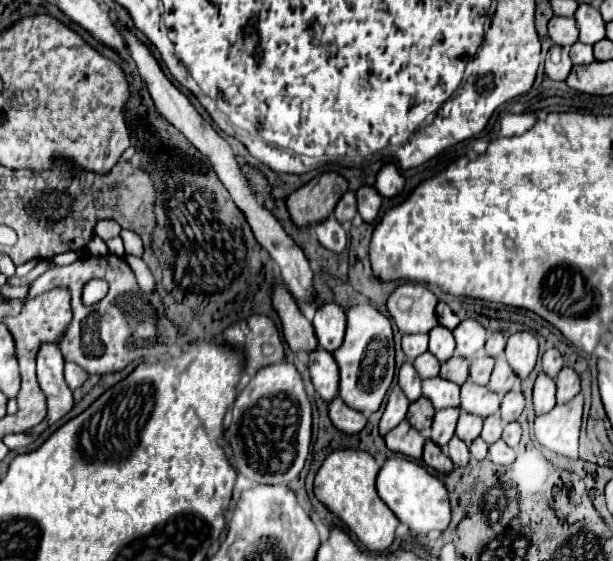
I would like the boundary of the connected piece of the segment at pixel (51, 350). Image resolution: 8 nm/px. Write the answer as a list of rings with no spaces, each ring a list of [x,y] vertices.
[[[43,344],[37,352],[37,378],[47,396],[49,424],[65,416],[73,406],[73,392],[63,382],[63,356],[57,344]]]

